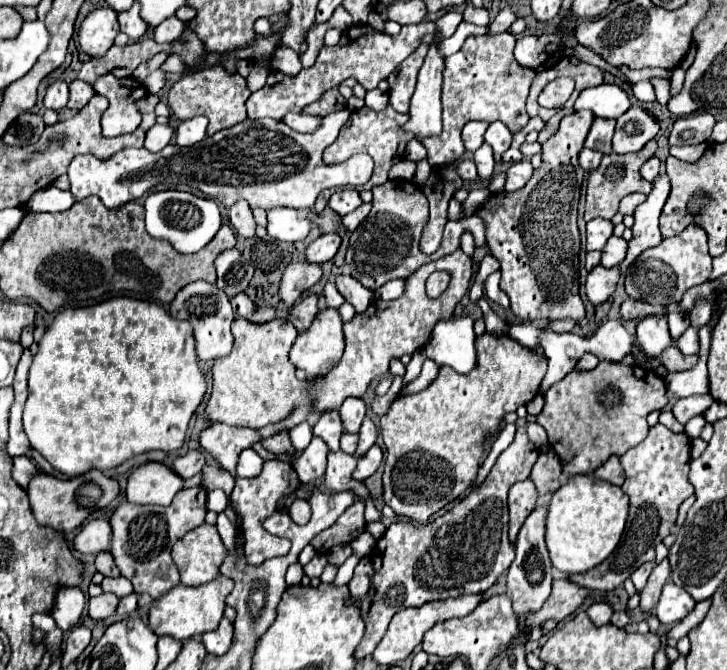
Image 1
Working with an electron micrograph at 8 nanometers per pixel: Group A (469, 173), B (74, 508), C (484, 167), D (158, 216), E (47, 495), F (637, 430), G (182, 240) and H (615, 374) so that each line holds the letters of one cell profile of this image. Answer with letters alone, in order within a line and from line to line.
A
B E
C
D G
F H

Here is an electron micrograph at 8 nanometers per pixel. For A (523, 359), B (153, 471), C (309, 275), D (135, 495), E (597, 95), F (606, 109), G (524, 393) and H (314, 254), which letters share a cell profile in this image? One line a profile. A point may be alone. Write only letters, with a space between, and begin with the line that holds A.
A G
B D
C
E F
H

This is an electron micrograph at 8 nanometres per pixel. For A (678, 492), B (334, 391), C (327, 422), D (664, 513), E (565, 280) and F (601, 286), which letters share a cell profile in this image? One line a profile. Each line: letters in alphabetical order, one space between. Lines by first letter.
A D
B
C
E
F

